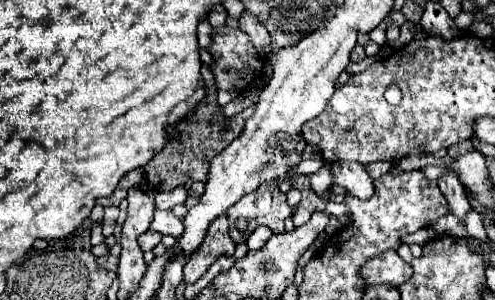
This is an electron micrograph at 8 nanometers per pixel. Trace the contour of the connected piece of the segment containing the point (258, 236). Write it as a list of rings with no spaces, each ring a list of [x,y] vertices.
[[[258,227],[258,229],[254,229],[252,235],[248,237],[246,245],[248,245],[250,249],[260,249],[260,247],[268,241],[270,235],[272,235],[272,229],[270,229],[270,227]]]

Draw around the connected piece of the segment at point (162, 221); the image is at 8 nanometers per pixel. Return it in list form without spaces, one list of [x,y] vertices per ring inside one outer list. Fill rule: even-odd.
[[[160,209],[154,211],[154,221],[152,221],[150,229],[158,231],[162,235],[172,235],[172,237],[180,237],[184,231],[182,221],[172,211],[160,211]]]

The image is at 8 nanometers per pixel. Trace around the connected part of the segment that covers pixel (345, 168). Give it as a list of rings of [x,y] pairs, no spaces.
[[[336,161],[332,165],[332,175],[334,183],[344,187],[348,195],[354,195],[358,199],[368,199],[374,191],[374,183],[370,175],[366,173],[366,167],[354,161]]]

